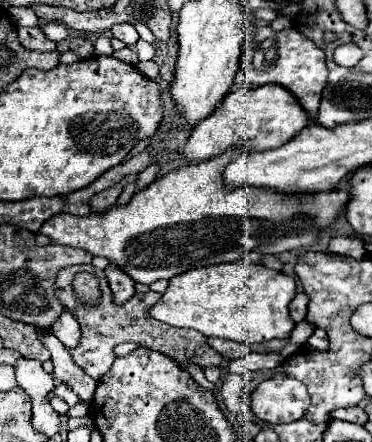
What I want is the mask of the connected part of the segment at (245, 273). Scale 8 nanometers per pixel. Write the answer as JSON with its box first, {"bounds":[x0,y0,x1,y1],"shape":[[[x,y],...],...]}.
{"bounds":[150,260,296,346],"shape":[[[238,260],[238,262],[228,262],[228,264],[204,266],[204,268],[182,272],[170,278],[170,284],[164,296],[150,308],[150,316],[168,326],[194,328],[202,332],[204,336],[228,338],[228,340],[236,340],[250,346],[250,344],[260,344],[274,338],[290,338],[294,330],[294,320],[290,318],[288,304],[292,302],[294,296],[296,296],[296,282],[292,276],[286,276],[278,270],[264,268],[262,264]]]}

